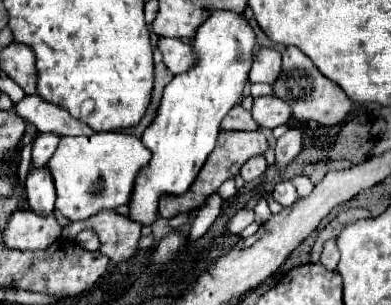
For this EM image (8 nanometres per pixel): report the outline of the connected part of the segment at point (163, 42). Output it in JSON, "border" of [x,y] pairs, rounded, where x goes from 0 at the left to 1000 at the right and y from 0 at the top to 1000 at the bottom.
{"border":[[[412,125],[407,131],[407,157],[417,170],[417,203],[427,210],[427,223],[442,243],[463,243],[478,236],[488,216],[499,216],[504,184],[488,164],[488,144],[468,144],[453,125]]]}

